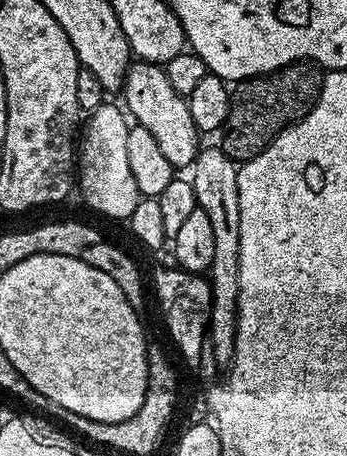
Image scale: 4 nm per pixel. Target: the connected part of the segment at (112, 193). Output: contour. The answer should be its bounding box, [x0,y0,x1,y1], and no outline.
[77,103,141,220]

